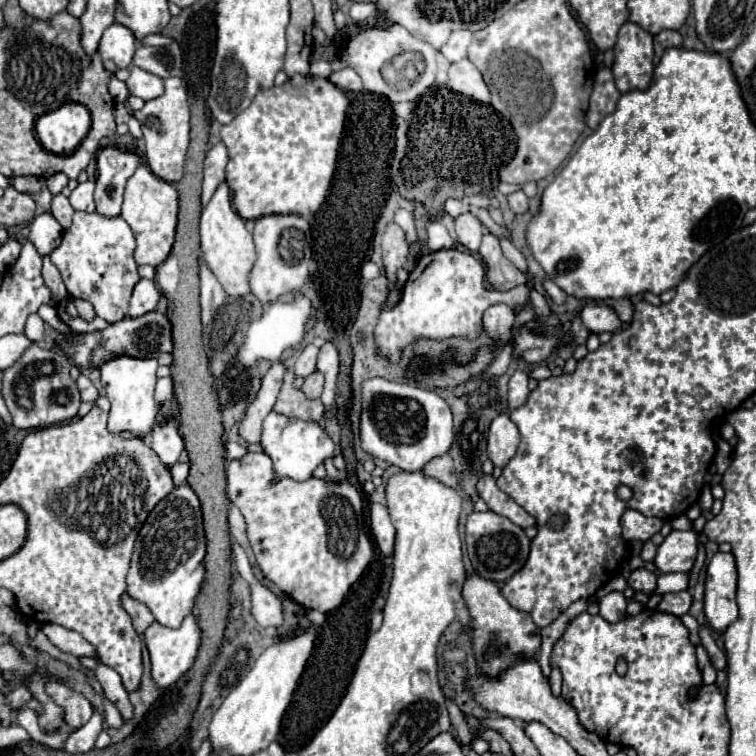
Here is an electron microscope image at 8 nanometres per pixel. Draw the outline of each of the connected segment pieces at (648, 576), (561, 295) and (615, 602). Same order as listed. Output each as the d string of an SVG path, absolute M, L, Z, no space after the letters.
M637 569L637 571L631 573L631 577L627 579L627 583L635 591L651 595L655 591L655 587L657 587L657 575L651 573L651 571L647 571L647 569Z
M545 280L543 285L549 298L555 304L563 304L566 301L566 294L551 280Z
M613 591L599 601L599 615L609 623L619 623L621 619L625 619L625 607L627 607L627 601L623 593Z

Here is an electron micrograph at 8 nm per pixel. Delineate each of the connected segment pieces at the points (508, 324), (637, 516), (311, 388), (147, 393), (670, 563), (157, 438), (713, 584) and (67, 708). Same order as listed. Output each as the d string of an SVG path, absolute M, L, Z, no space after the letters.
M503 303L489 307L483 315L483 327L487 335L493 339L493 343L505 343L507 339L511 339L509 335L513 329L513 321L515 321L513 309Z
M629 509L623 515L621 523L623 523L623 539L625 541L641 541L641 543L645 543L655 533L661 531L661 527L663 527L665 521L657 519L657 517L645 517L639 511Z
M315 371L313 375L309 375L301 387L301 391L309 397L309 399L317 399L323 393L323 373Z
M119 355L111 361L105 361L101 367L101 383L111 401L109 411L109 429L111 431L131 431L135 437L151 435L157 423L157 405L155 405L155 381L157 381L157 359L153 357L129 357Z
M671 531L657 549L655 565L661 573L689 573L697 555L697 535L689 531Z
M169 415L169 421L165 425L157 425L155 433L151 435L149 445L159 455L165 469L171 469L179 461L179 455L185 447L183 447L183 439L177 433L177 427L175 427L171 415Z
M715 553L707 567L705 615L713 629L725 631L737 619L737 567L733 553Z
M53 681L53 683L45 683L45 693L59 707L63 707L65 723L69 723L69 725L85 725L91 719L91 715L93 715L91 703L81 693L77 693L75 689Z

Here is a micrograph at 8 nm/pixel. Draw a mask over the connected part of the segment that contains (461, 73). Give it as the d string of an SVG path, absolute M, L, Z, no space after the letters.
M463 59L463 61L451 65L449 85L453 87L453 91L457 91L461 95L467 95L467 97L471 97L479 103L489 103L491 101L489 87L485 85L481 73L477 71L477 67L469 59Z

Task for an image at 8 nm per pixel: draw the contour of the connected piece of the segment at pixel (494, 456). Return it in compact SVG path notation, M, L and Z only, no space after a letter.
M499 413L489 427L487 455L497 467L505 467L519 447L519 429L507 413Z

